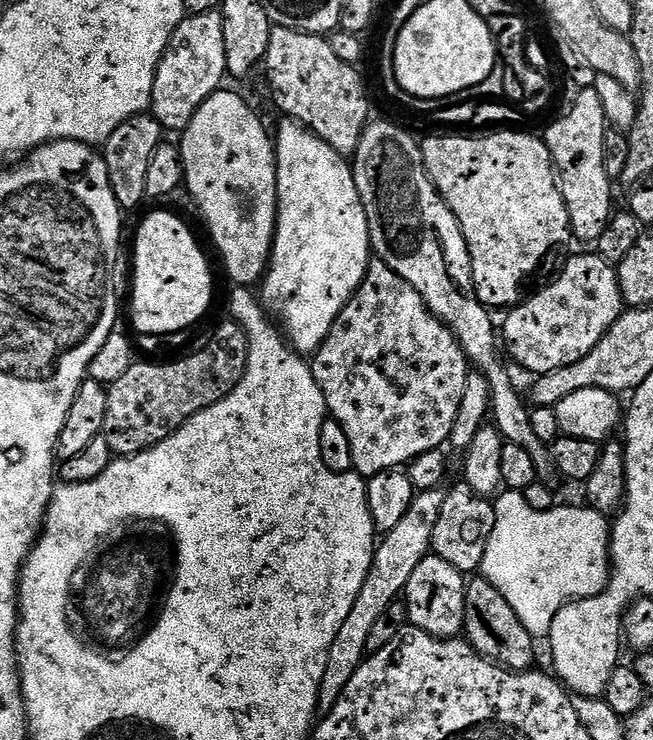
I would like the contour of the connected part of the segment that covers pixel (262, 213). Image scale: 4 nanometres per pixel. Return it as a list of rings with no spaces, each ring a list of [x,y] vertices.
[[[219,90],[213,93],[208,100],[202,102],[200,109],[194,114],[193,120],[189,122],[178,140],[180,157],[184,163],[184,184],[190,195],[196,199],[196,204],[200,207],[200,212],[204,215],[204,220],[208,223],[208,232],[212,235],[212,240],[216,243],[216,248],[220,251],[220,256],[224,259],[224,268],[228,271],[228,276],[236,286],[252,286],[252,283],[259,281],[268,271],[270,257],[272,254],[272,245],[276,239],[276,149],[274,147],[273,137],[270,132],[264,129],[264,124],[258,117],[252,113],[252,108],[236,92],[226,92]]]

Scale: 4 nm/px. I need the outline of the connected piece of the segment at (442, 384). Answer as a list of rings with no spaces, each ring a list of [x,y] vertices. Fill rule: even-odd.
[[[376,270],[369,271],[364,283],[360,285],[360,291],[349,300],[347,306],[340,311],[340,315],[332,323],[328,337],[315,351],[311,365],[314,378],[328,403],[331,419],[336,420],[344,428],[346,438],[349,439],[352,468],[365,478],[374,476],[377,472],[387,472],[389,468],[407,465],[424,452],[439,449],[451,437],[452,423],[455,422],[460,409],[462,390],[468,384],[470,371],[470,361],[447,324],[425,306],[424,300],[418,294],[418,290],[414,290],[414,286],[410,286],[401,276],[395,276],[393,272],[387,270],[380,270],[380,273],[376,273]]]

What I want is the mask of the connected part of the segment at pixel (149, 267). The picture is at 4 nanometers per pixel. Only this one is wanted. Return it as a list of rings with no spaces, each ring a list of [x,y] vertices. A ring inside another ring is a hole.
[[[152,212],[140,224],[140,229],[136,232],[136,253],[132,256],[132,324],[144,336],[168,336],[171,332],[184,332],[187,328],[192,328],[208,312],[208,307],[212,304],[212,268],[208,265],[208,260],[204,257],[204,252],[200,249],[200,244],[196,241],[196,236],[175,216],[172,212]]]

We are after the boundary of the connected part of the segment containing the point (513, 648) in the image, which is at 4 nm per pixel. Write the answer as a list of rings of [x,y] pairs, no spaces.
[[[477,578],[469,579],[464,586],[465,592],[465,618],[463,635],[469,644],[480,653],[481,656],[497,663],[501,668],[514,672],[526,672],[533,667],[532,664],[532,637],[522,626],[518,614],[510,610],[510,602],[498,594],[498,590],[490,581]]]

